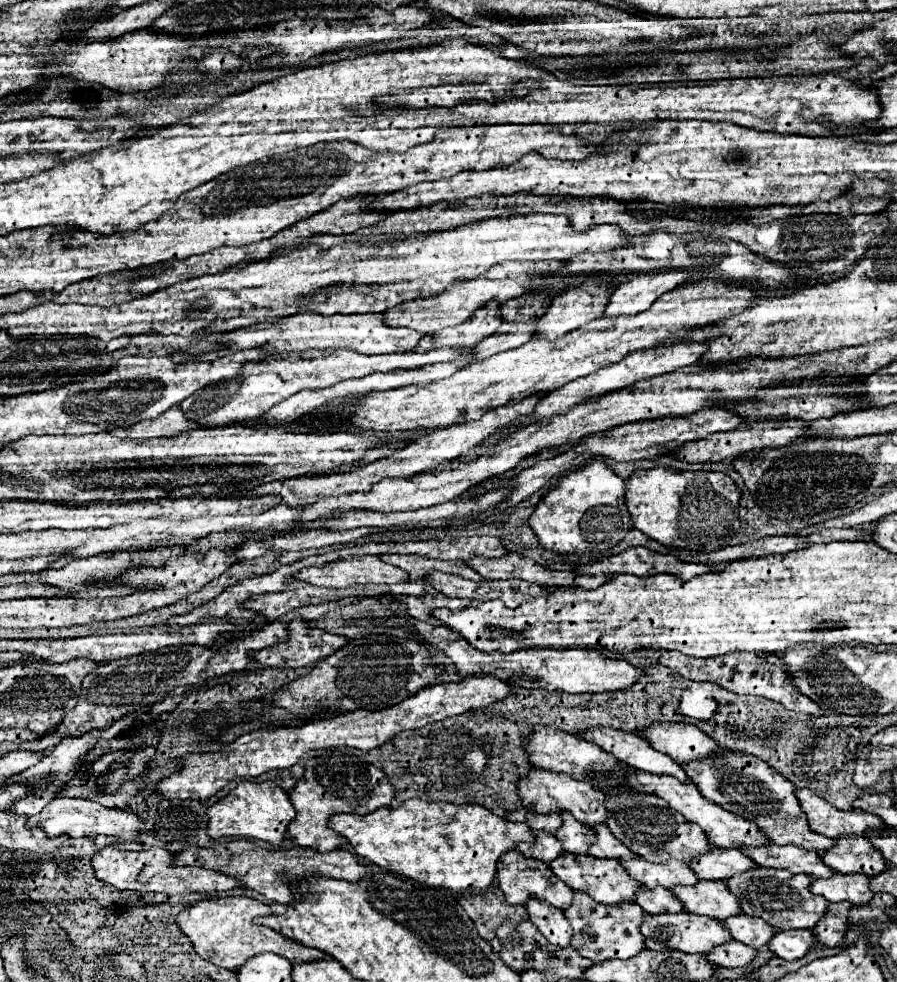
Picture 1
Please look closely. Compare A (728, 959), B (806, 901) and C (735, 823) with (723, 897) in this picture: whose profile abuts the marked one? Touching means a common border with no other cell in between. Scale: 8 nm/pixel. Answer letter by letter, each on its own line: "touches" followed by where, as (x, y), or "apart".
A: apart
B: touches (733, 895)
C: apart

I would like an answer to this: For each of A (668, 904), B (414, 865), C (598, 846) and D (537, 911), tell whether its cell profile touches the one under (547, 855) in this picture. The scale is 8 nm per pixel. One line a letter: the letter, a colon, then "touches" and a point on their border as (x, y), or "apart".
A: apart
B: touches (526, 842)
C: apart
D: apart

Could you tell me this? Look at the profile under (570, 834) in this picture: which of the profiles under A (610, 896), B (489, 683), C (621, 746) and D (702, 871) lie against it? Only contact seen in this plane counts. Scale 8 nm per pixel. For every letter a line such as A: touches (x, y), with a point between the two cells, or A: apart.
A: touches (574, 852)
B: apart
C: apart
D: apart

